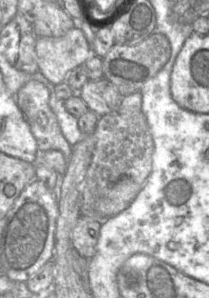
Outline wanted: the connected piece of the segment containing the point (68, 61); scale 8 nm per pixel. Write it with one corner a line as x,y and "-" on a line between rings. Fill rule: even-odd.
76,27
61,37
37,37
35,49
39,71
54,85
64,82
71,70
94,54

